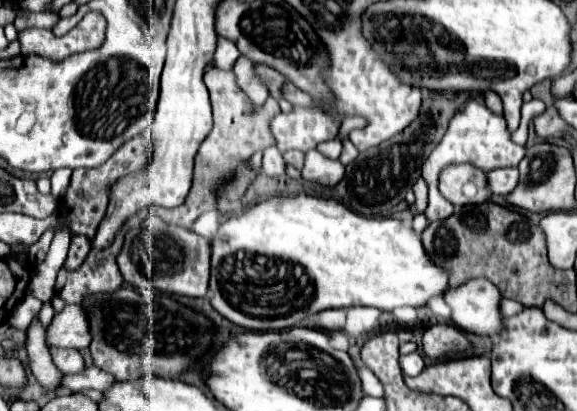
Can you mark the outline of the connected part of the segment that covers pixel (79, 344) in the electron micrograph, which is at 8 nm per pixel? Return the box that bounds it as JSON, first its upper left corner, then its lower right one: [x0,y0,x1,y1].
[47,306,91,350]

